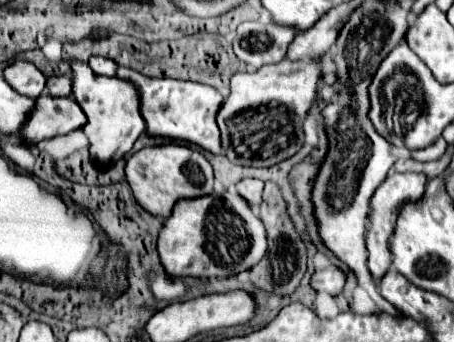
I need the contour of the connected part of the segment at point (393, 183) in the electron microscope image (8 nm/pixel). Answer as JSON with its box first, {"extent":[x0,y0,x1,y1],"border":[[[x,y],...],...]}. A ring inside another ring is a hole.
{"extent":[365,173,427,281],"border":[[[393,173],[391,177],[387,177],[379,185],[375,195],[371,197],[371,215],[369,215],[371,225],[369,225],[367,233],[365,233],[365,239],[367,239],[367,251],[369,251],[369,269],[371,269],[375,281],[379,281],[385,275],[385,271],[389,269],[389,265],[391,265],[391,253],[389,253],[387,245],[389,245],[389,239],[393,235],[393,229],[395,229],[397,213],[405,205],[405,201],[411,203],[411,201],[421,199],[423,189],[425,189],[425,181],[427,179],[421,173]]]}

